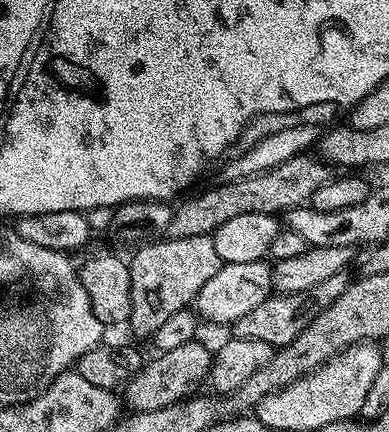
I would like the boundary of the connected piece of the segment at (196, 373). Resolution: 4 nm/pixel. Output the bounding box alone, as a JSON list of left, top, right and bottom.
[123,340,214,412]

